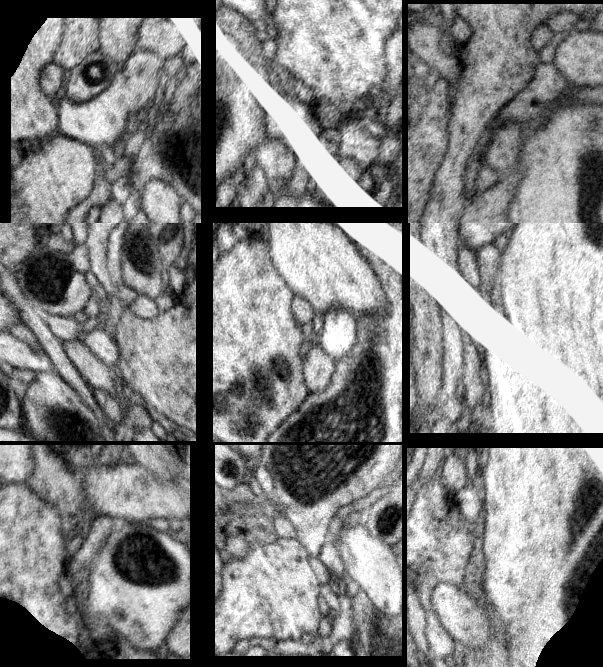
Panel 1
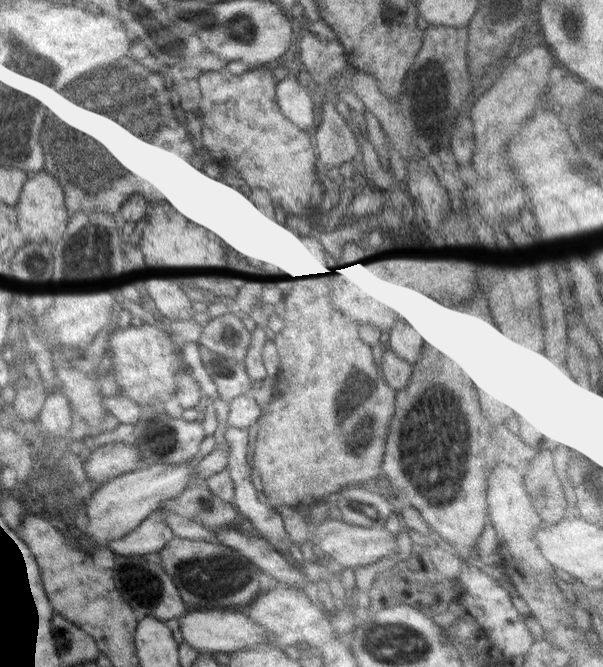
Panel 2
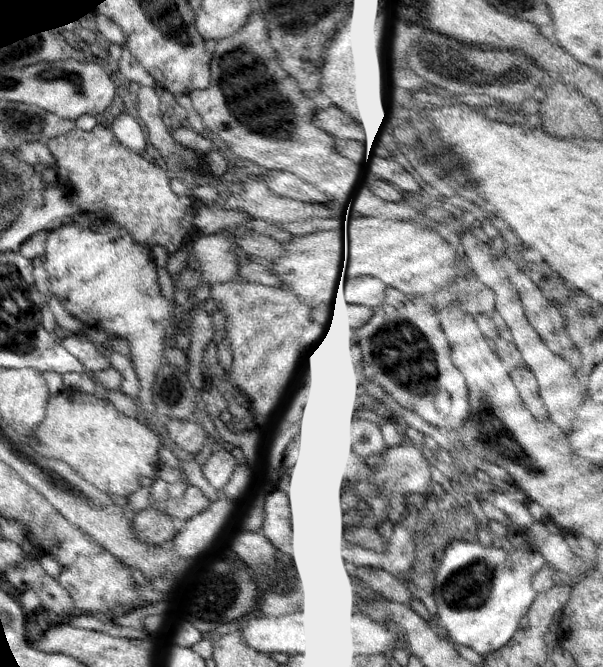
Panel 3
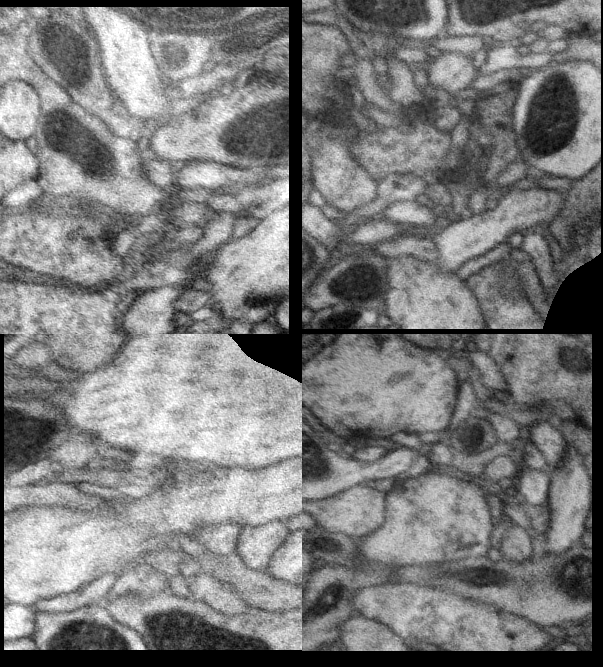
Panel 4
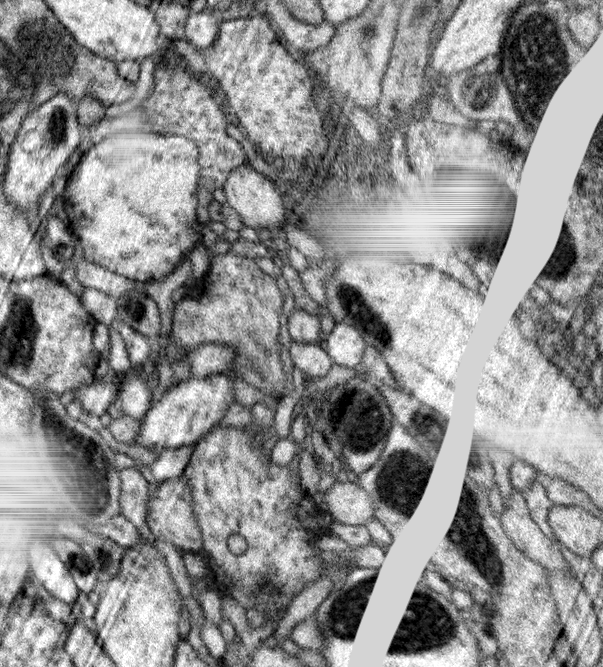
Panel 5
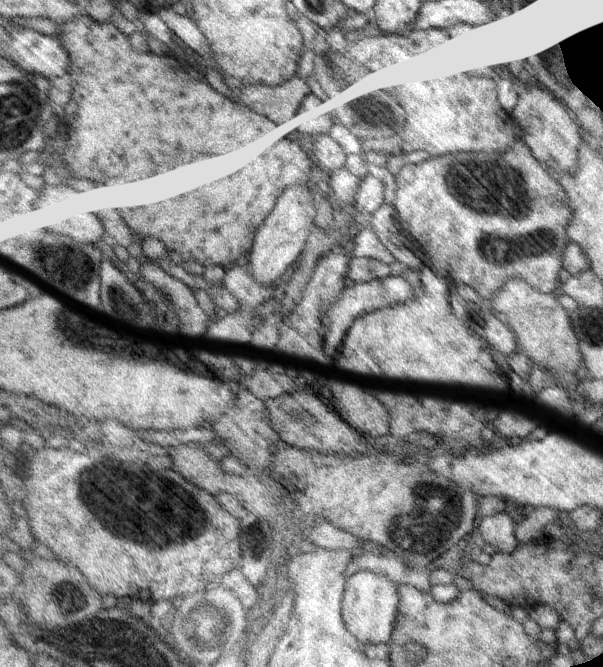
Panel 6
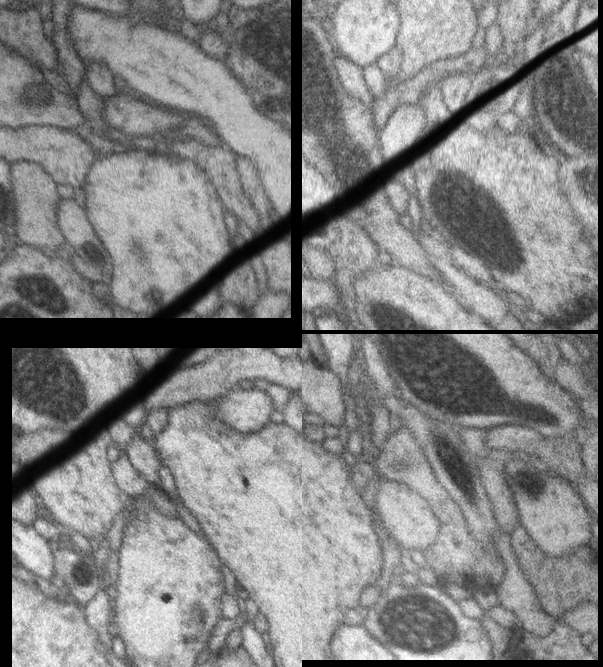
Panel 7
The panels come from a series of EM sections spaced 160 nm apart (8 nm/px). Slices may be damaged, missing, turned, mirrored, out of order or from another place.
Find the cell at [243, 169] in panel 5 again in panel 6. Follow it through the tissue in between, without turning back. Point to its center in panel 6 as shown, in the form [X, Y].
[367, 414]

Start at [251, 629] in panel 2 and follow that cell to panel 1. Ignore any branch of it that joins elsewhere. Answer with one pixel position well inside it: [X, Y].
[5, 451]

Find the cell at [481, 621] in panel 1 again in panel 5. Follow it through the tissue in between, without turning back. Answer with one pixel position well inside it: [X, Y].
[575, 529]

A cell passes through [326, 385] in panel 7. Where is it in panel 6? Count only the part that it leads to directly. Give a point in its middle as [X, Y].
[192, 320]

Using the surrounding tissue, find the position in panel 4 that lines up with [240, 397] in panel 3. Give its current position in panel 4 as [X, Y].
[528, 401]

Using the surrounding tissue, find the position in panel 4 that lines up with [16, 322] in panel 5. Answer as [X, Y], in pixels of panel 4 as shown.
[409, 544]

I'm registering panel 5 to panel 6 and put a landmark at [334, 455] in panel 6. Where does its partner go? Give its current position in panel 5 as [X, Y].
[293, 162]

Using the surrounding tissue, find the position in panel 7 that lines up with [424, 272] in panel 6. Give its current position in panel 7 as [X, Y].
[126, 310]

